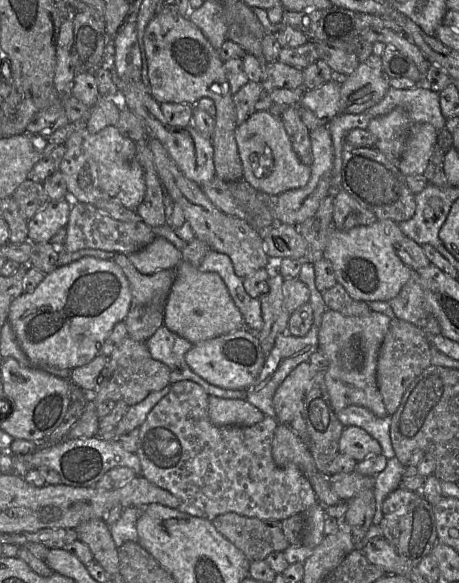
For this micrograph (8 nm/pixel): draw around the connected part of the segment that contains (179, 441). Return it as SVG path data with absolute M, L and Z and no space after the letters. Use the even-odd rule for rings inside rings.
M192 381L171 385L170 391L150 410L140 425L136 455L141 475L156 486L169 491L179 501L178 510L209 521L229 512L263 520L282 521L304 514L319 501L302 470L294 464L279 467L272 457L272 441L278 421L270 416L252 426L216 426L208 415L209 395Z

